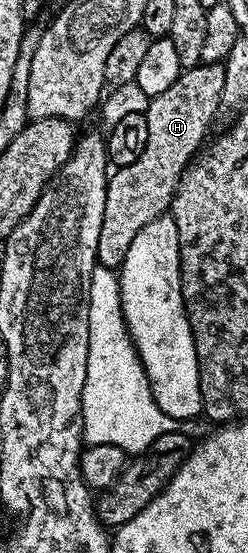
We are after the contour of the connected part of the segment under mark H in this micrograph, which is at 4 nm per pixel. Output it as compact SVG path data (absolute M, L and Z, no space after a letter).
M200 62L197 67L184 69L165 93L150 96L151 104L145 107L149 125L145 150L133 165L118 168L107 180L105 217L101 217L101 237L97 237L98 266L122 267L133 237L170 208L183 170L200 154L207 130L219 115L221 89L225 89L223 64Z

